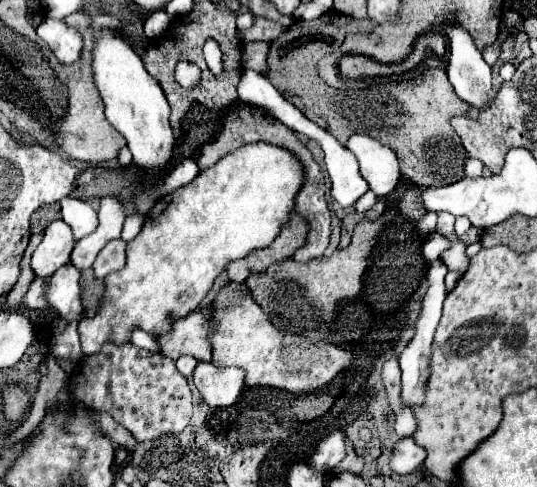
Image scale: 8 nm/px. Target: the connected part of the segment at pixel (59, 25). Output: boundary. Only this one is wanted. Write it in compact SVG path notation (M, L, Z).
M46 18L38 26L38 36L50 46L60 64L72 64L82 50L82 36L62 20Z

